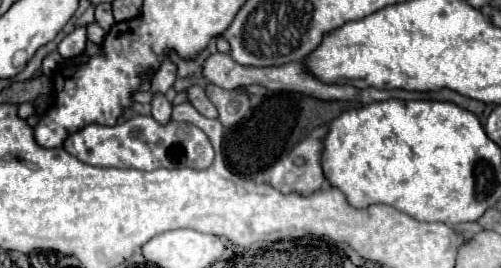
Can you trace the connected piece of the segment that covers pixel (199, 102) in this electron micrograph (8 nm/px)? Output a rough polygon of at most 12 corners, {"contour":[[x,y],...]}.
{"contour":[[194,84],[186,90],[190,104],[206,118],[216,118],[214,104],[204,88]]}

